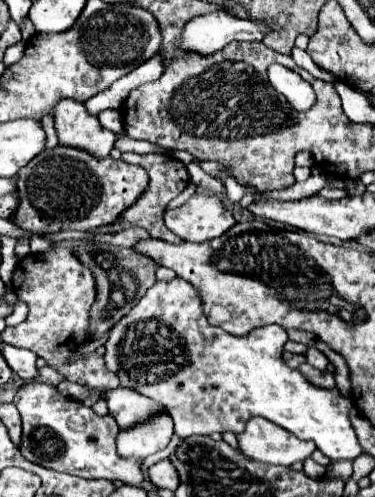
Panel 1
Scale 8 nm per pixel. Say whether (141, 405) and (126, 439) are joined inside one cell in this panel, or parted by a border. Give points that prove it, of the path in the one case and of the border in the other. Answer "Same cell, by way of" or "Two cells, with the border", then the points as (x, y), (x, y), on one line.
Two cells, with the border (120, 429), (130, 429), (131, 426), (138, 425), (139, 422), (146, 422), (149, 418), (164, 410)

